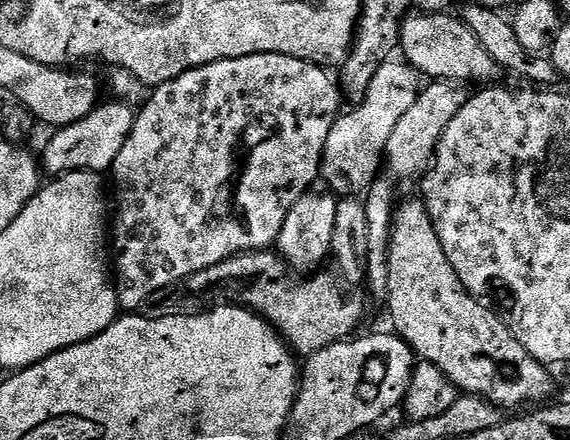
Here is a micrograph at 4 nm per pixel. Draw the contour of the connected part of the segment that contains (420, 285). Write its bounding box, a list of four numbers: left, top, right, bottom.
[387,198,553,410]

